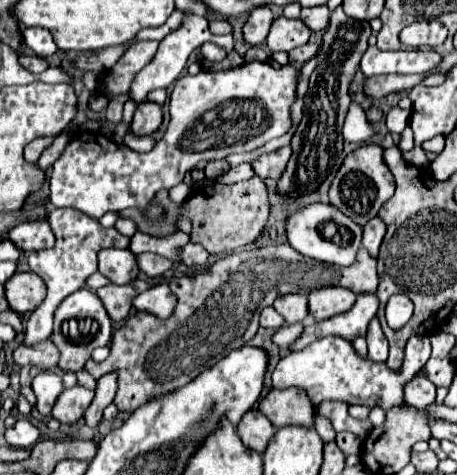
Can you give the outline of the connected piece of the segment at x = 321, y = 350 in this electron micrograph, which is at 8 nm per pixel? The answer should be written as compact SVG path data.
M323 337L305 347L303 351L283 357L271 375L271 383L275 389L289 389L289 387L303 389L313 401L313 405L331 399L331 401L345 401L349 405L367 405L367 407L381 405L385 411L389 411L395 405L403 405L405 379L415 377L415 373L427 363L429 353L431 353L429 337L409 339L403 367L397 373L391 371L385 363L373 363L371 359L357 357L353 345L341 337Z

